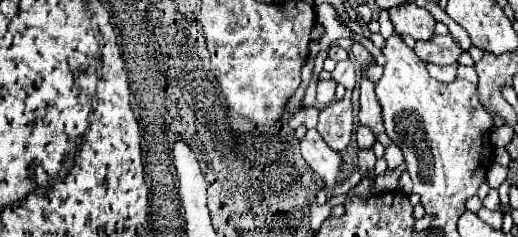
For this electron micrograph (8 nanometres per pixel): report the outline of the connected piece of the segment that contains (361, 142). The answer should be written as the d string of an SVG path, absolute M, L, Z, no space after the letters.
M359 125L357 127L357 145L359 145L359 149L371 149L373 143L375 143L375 135L371 133L371 129Z

